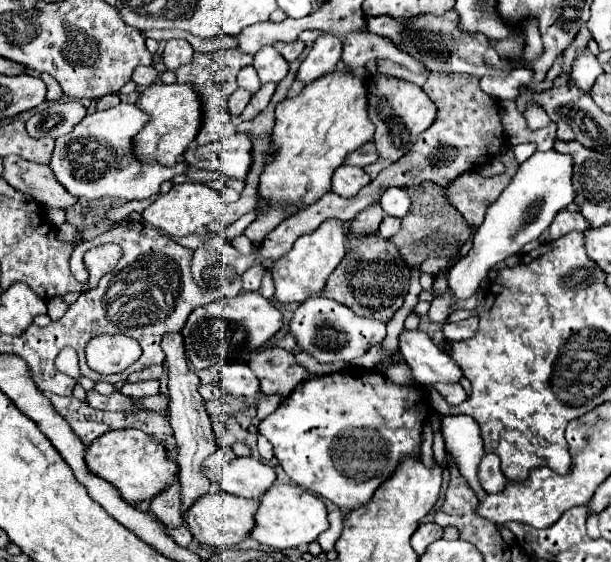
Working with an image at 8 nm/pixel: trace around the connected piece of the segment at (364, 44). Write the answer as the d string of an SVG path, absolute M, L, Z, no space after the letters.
M355 32L349 34L345 38L345 46L343 46L343 62L347 70L359 70L363 68L367 62L375 62L379 58L387 58L393 62L403 64L405 68L409 68L411 72L417 74L427 74L421 66L419 60L415 60L413 56L409 56L407 52L401 52L393 46L393 42L373 34L373 32Z

